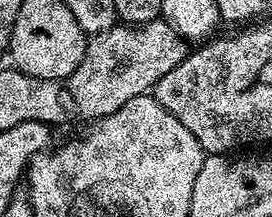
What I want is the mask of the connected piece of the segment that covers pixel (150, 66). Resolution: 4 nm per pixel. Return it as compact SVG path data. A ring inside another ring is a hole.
M163 18L135 26L123 22L117 23L116 27L105 32L97 32L89 39L86 54L78 70L74 70L74 74L70 74L67 78L68 96L72 99L72 104L82 119L95 122L103 116L114 114L114 110L130 102L130 98L149 95L165 74L170 74L170 70L174 70L178 62L188 57L189 51L189 41L178 35Z

